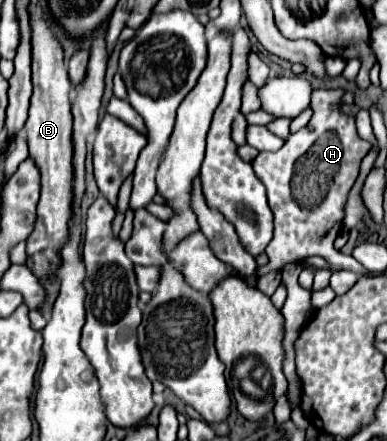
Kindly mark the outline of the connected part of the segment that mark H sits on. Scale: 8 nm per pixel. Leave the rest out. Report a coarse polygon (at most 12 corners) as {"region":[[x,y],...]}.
{"region":[[315,89],[311,121],[253,169],[275,233],[271,269],[333,247],[371,143],[341,111],[343,89]]}

